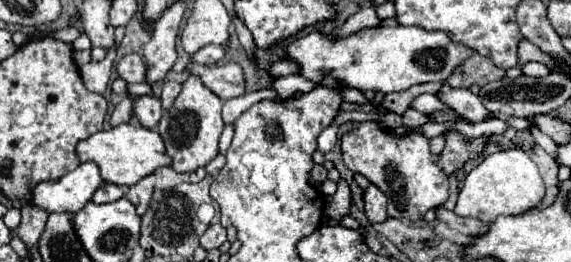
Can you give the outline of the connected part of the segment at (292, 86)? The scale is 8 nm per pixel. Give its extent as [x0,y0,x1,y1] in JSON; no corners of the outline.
[273,74,317,98]

